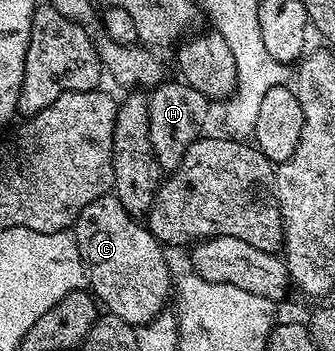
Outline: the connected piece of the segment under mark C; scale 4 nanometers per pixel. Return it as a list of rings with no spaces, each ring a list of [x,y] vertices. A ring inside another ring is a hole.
[[[110,193],[99,197],[95,201],[91,201],[91,205],[87,205],[87,209],[83,209],[83,213],[79,213],[79,217],[74,221],[71,228],[71,234],[73,240],[77,243],[77,248],[79,249],[79,257],[83,261],[85,266],[85,278],[87,280],[88,286],[91,288],[92,294],[95,296],[98,304],[108,314],[119,317],[123,321],[127,321],[131,326],[136,328],[141,328],[145,323],[151,322],[157,315],[166,310],[167,305],[165,302],[170,302],[171,299],[171,279],[169,283],[169,263],[165,260],[166,248],[163,244],[157,240],[157,238],[150,233],[148,226],[144,222],[138,221],[134,216],[127,213],[127,209],[123,209],[123,205],[119,205],[117,196]]]

